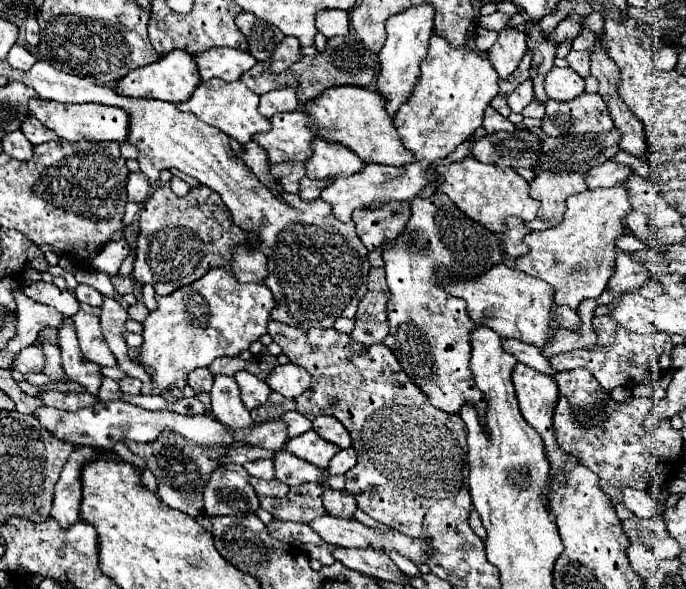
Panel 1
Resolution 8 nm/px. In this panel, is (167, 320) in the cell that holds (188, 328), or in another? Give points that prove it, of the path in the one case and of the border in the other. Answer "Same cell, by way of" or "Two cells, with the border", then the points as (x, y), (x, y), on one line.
Same cell, by way of (177, 319)

